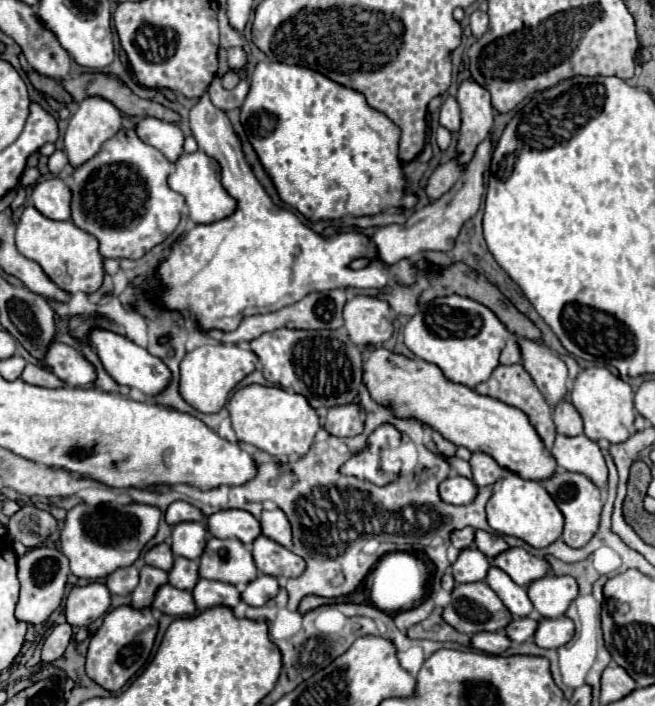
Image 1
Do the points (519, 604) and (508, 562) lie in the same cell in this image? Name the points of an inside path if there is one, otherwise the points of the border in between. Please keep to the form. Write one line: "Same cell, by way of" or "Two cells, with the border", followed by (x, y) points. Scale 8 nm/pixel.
Two cells, with the border (492, 565), (503, 570), (519, 586), (526, 587)

